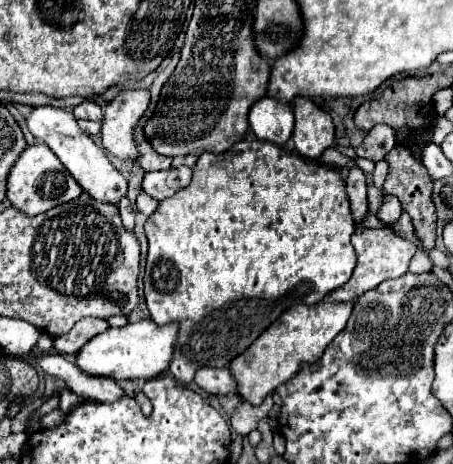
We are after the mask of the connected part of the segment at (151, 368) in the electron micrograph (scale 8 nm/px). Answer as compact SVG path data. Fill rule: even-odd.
M140 320L136 324L126 324L122 328L108 328L106 332L88 340L78 350L76 366L88 376L104 376L116 382L134 378L150 380L168 370L176 334L178 334L178 324L168 324L160 328L152 320Z

